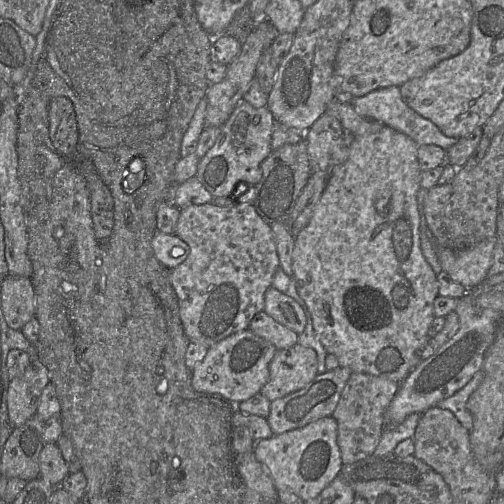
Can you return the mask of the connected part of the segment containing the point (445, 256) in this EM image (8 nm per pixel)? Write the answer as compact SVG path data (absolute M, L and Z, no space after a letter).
M496 238L487 239L465 250L452 250L449 248L438 247L435 243L434 248L442 270L445 271L450 278L465 288L475 289L487 277L487 272L492 263L495 242Z

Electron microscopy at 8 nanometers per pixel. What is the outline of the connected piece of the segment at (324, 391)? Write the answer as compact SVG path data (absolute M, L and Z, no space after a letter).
M339 366L318 374L304 388L271 401L270 412L266 419L274 435L301 428L321 418L332 416L351 374L352 370L350 368Z

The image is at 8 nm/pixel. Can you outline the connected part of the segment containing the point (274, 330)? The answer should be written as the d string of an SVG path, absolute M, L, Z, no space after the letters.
M264 310L253 317L248 329L270 342L277 350L292 347L299 339L299 334L275 321Z

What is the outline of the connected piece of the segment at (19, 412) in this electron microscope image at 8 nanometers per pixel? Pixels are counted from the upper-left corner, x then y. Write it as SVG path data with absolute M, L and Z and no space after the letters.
M39 358L32 359L25 372L10 381L7 405L15 428L35 417L42 392L49 383L49 371Z

